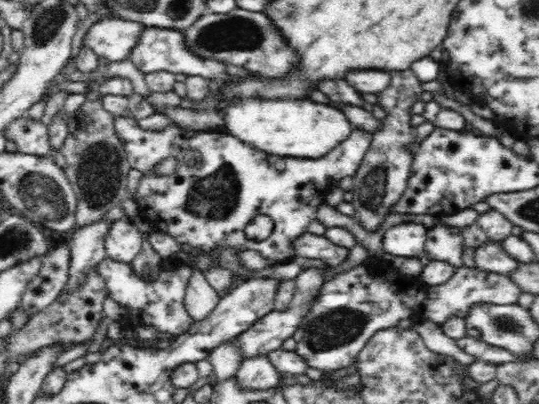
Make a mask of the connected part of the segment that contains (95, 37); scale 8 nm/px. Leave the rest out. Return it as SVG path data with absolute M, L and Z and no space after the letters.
M109 17L96 22L83 38L82 49L90 48L106 61L119 62L128 59L146 25L142 21Z

